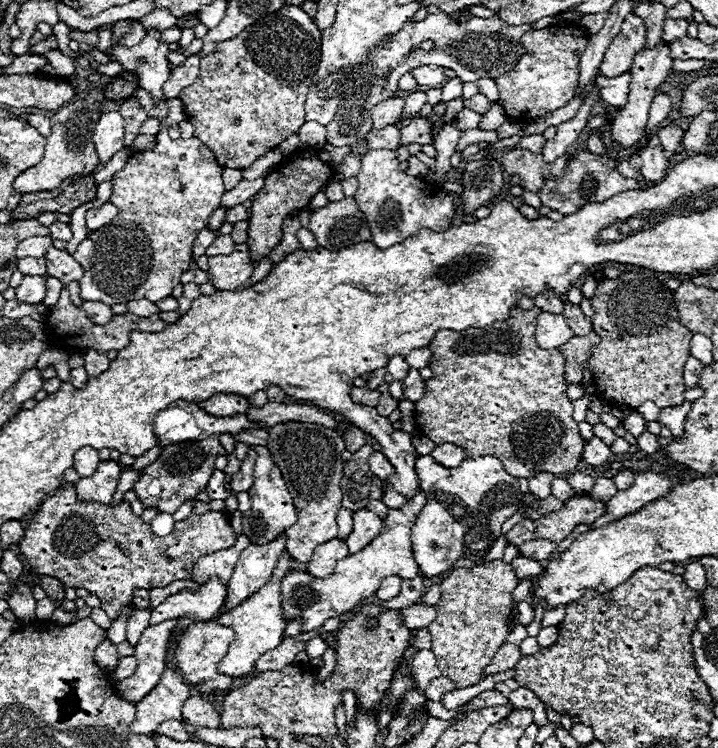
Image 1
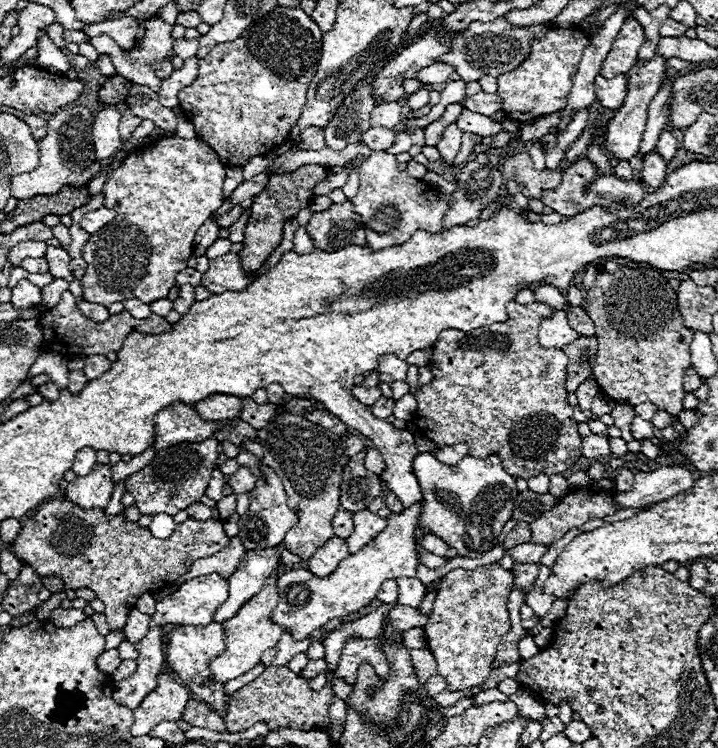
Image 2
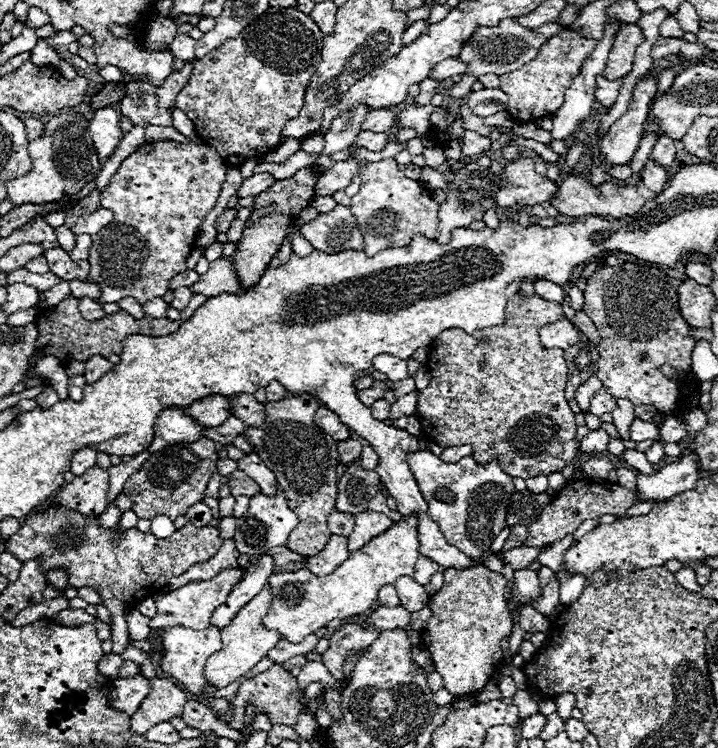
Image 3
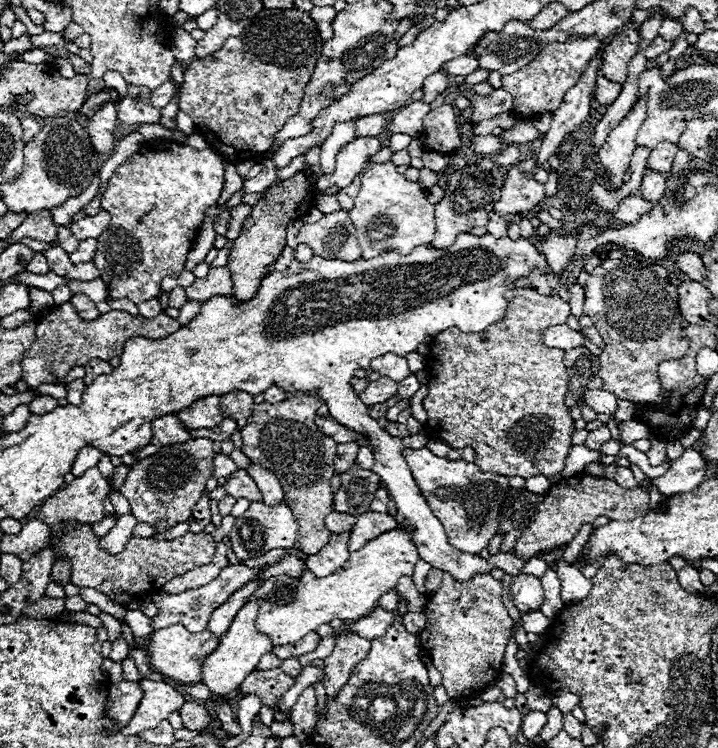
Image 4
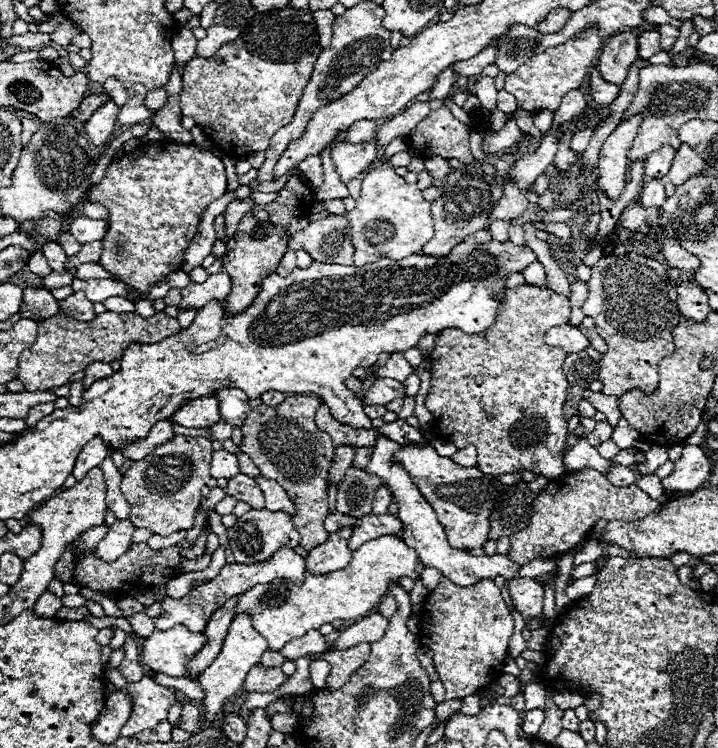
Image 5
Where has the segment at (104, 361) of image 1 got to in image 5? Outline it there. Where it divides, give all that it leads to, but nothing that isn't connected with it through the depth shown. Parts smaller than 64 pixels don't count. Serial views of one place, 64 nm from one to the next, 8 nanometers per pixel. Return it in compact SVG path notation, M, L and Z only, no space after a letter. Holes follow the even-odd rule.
M92 362L92 364L88 364L86 366L86 370L84 370L84 388L88 388L88 386L92 386L96 380L100 380L100 378L108 378L108 376L112 376L114 374L114 370L108 366L108 364L102 364L102 362Z

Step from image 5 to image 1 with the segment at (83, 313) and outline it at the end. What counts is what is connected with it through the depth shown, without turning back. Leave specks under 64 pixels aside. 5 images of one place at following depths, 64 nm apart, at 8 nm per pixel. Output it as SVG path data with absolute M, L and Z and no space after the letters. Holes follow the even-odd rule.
M82 302L82 310L94 324L108 324L114 316L110 306L104 306L102 302Z

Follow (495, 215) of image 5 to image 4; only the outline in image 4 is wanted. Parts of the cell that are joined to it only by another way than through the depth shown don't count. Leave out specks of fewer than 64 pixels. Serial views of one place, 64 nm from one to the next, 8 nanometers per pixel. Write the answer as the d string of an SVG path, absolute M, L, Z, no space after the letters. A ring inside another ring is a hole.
M524 160L518 166L508 170L506 182L502 186L502 196L494 204L494 212L500 216L506 214L524 214L544 200L544 186L534 180L534 176L524 176L532 168L534 160Z

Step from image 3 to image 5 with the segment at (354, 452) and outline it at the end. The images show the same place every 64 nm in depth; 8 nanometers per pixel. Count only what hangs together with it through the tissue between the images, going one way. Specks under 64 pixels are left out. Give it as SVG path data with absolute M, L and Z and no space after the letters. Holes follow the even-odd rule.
M338 446L334 450L334 460L332 460L332 466L330 466L330 472L328 472L328 486L330 484L340 486L344 472L352 466L354 452L356 452L356 448L352 448L352 446Z

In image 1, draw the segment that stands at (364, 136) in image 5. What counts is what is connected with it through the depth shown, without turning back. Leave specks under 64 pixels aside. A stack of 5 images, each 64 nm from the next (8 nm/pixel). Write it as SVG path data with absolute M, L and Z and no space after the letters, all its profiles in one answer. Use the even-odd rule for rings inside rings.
M392 96L388 100L382 100L376 108L372 108L374 128L384 128L384 126L396 124L400 120L402 110L404 110L404 100L400 96Z

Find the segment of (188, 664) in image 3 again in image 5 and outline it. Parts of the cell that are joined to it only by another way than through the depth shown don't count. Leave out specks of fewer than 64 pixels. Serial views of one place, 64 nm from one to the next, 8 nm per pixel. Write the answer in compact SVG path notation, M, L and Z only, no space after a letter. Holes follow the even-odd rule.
M174 626L170 630L156 630L144 638L140 650L140 662L160 674L184 678L186 662L206 644L204 634L186 630L186 626Z

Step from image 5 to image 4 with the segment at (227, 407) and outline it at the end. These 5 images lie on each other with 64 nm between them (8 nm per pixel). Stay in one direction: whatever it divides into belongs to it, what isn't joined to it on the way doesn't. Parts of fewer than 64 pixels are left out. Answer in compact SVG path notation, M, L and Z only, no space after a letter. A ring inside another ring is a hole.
M234 390L232 394L224 394L220 396L220 404L224 410L224 418L232 418L240 428L246 424L248 416L254 410L254 402L250 394L244 394L240 390Z

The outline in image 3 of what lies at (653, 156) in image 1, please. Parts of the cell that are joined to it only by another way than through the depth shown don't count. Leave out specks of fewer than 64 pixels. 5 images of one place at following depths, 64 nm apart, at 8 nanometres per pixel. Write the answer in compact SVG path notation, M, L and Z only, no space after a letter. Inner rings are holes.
M648 160L642 170L642 182L650 192L660 194L668 182L668 174L662 166L656 166L652 160Z

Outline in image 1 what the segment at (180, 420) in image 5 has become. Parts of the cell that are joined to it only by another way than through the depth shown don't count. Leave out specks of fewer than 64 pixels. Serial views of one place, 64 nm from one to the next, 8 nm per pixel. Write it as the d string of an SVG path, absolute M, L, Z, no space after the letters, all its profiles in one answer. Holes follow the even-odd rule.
M216 394L216 398L208 398L208 402L198 404L206 414L212 416L236 416L244 414L248 408L248 400L236 394Z

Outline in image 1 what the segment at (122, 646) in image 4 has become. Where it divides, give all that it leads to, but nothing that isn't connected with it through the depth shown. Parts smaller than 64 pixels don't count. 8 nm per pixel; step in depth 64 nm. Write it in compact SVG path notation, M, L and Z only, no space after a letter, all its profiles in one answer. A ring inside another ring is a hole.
M66 484L64 488L58 488L52 496L48 496L40 504L32 524L28 524L28 528L24 530L24 538L18 544L18 554L24 556L32 572L42 576L52 574L54 578L60 578L60 582L64 582L66 588L90 590L94 596L100 598L102 610L110 616L110 620L116 620L122 608L132 604L134 590L164 588L176 580L188 580L192 566L196 564L198 558L218 550L226 550L236 542L236 534L232 532L228 516L224 512L208 512L204 516L190 514L186 520L174 524L172 534L168 534L166 538L160 538L152 534L150 524L144 524L138 516L132 514L130 504L122 502L120 506L112 508L108 504L80 502L72 488L74 484Z

